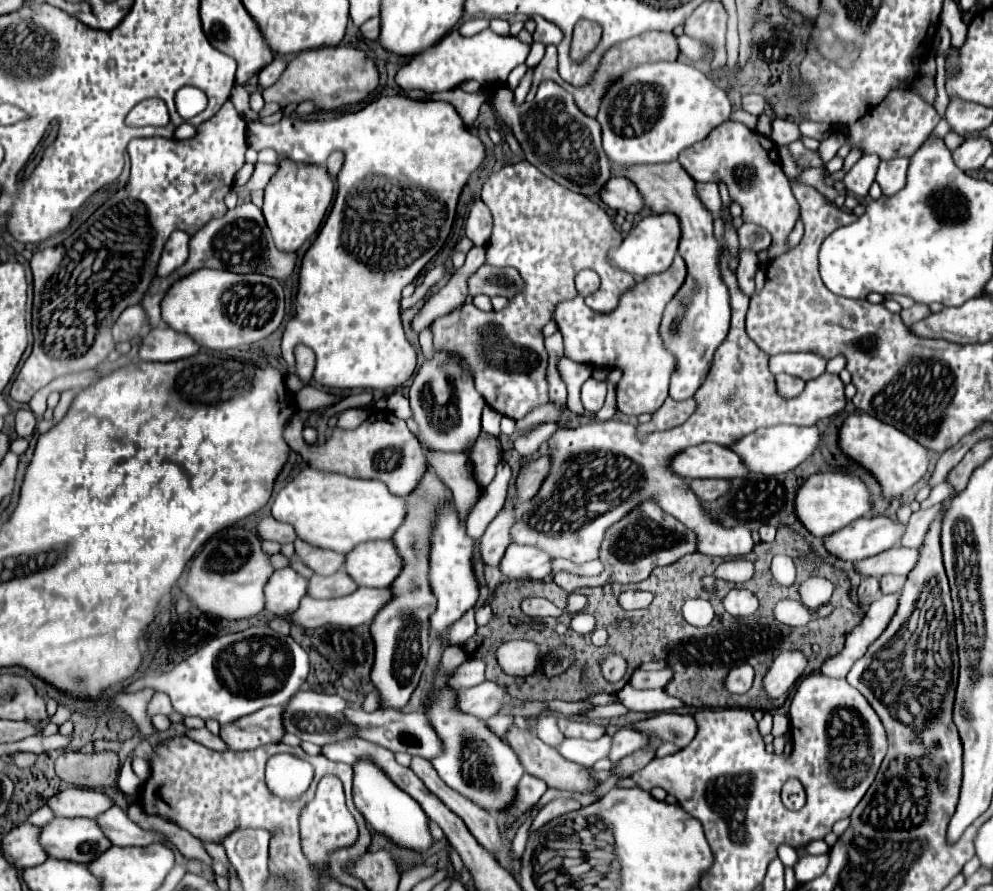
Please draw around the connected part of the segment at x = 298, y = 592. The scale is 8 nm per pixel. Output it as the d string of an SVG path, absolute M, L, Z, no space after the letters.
M291 567L275 569L265 583L265 611L273 615L285 615L299 607L299 601L307 595L307 579Z

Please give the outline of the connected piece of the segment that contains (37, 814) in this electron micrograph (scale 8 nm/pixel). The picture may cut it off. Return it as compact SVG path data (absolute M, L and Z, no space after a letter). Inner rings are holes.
M43 805L43 807L37 809L37 811L33 811L33 813L27 817L27 821L29 821L31 825L37 825L37 827L49 823L51 819L53 819L53 813L51 813L51 809L49 809L47 805Z

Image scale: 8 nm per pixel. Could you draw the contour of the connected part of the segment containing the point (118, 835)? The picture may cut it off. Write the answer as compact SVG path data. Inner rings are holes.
M109 807L109 811L103 811L95 823L99 823L101 831L105 831L105 837L117 847L143 847L149 843L167 843L167 839L159 833L141 829L119 807Z

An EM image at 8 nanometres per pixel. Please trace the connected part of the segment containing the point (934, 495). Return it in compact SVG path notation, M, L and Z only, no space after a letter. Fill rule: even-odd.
M939 485L939 487L935 487L935 489L931 489L931 495L929 495L929 499L925 499L923 503L921 503L921 507L933 507L935 503L941 503L949 493L953 493L953 489L949 487L949 485Z

